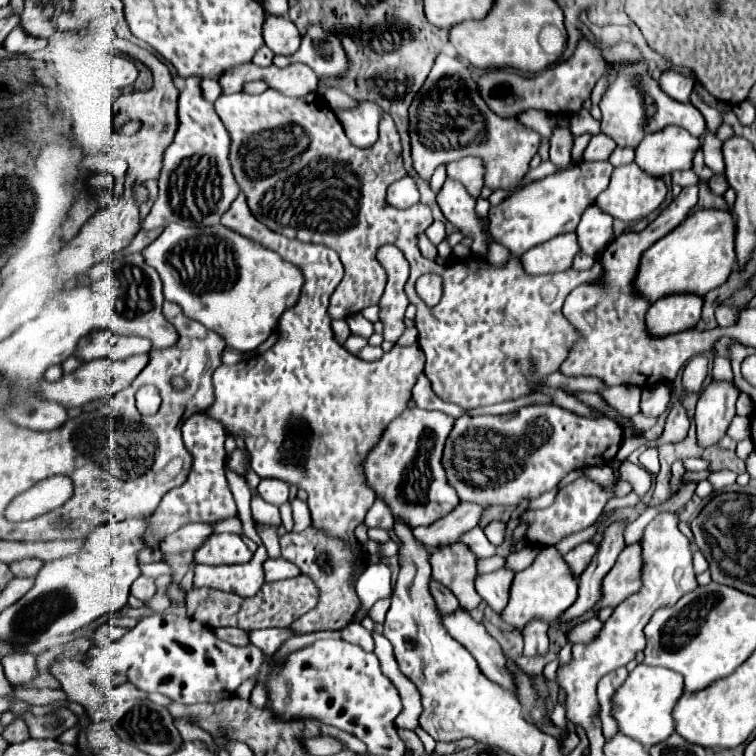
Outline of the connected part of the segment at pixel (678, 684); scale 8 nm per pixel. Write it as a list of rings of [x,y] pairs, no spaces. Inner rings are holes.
[[[638,664],[614,696],[614,706],[616,706],[614,716],[618,720],[620,732],[628,734],[630,738],[638,740],[644,746],[654,746],[664,742],[676,730],[672,710],[682,692],[684,692],[684,678],[678,672],[660,666]]]

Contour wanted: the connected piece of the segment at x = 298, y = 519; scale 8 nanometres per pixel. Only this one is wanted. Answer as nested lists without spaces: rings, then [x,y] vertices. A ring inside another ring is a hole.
[[[294,498],[292,500],[292,512],[294,512],[294,532],[302,532],[302,530],[306,530],[312,524],[310,510],[308,510],[306,502]]]

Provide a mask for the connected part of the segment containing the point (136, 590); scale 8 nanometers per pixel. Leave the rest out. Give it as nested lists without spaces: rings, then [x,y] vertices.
[[[140,576],[140,578],[132,584],[132,590],[130,590],[130,594],[136,596],[138,600],[142,600],[142,602],[148,602],[150,598],[154,598],[156,592],[158,592],[156,582],[154,582],[154,578],[148,578],[148,576]]]

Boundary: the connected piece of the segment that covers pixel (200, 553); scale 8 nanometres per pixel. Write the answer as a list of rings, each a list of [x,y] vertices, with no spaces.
[[[212,534],[196,550],[198,564],[244,564],[252,558],[250,548],[236,534]]]

